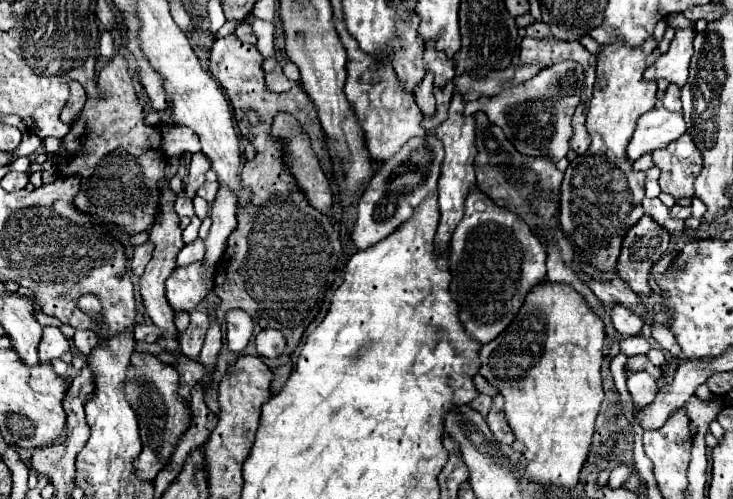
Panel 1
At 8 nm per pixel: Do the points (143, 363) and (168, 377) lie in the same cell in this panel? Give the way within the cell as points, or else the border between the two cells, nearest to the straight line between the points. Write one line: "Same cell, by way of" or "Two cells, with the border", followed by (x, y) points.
Same cell, by way of (154, 373)

